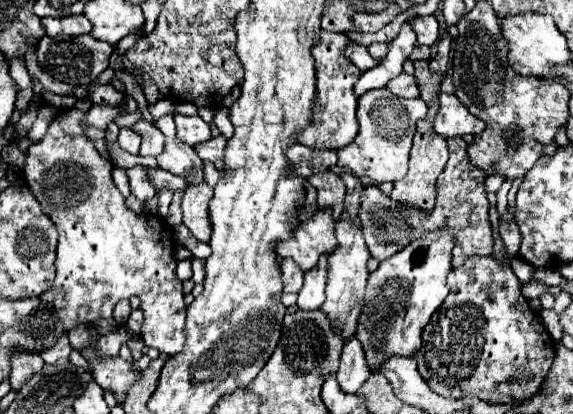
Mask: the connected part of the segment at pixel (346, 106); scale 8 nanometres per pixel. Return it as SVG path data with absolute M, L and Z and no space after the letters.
M320 30L320 40L312 46L312 56L316 60L316 80L318 80L318 108L314 112L312 124L306 134L298 134L298 142L310 148L344 148L350 144L358 132L356 122L356 96L352 92L354 82L360 78L360 70L344 54L352 40L344 32Z

